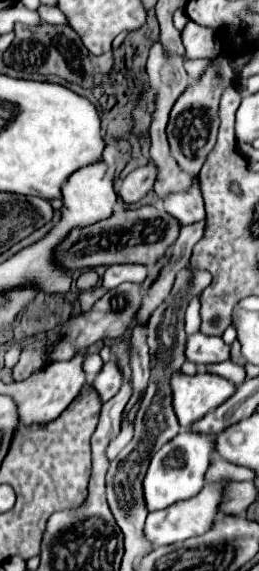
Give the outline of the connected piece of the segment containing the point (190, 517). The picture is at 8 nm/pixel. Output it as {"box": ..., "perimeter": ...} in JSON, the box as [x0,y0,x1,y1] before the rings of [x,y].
{"box":[143,481,225,547],"perimeter":[[[225,481],[223,483],[207,483],[199,491],[199,495],[195,495],[195,497],[191,497],[187,501],[173,503],[171,507],[165,507],[165,509],[149,513],[147,521],[145,521],[145,527],[143,527],[145,539],[153,547],[159,547],[159,545],[179,543],[179,541],[185,541],[189,537],[195,537],[195,535],[203,535],[203,531],[207,531],[207,527],[211,527],[211,523],[217,517],[217,505],[221,501],[221,487],[223,485],[225,485]]]}

